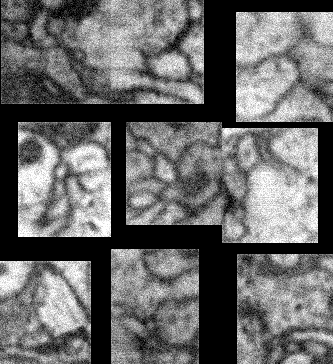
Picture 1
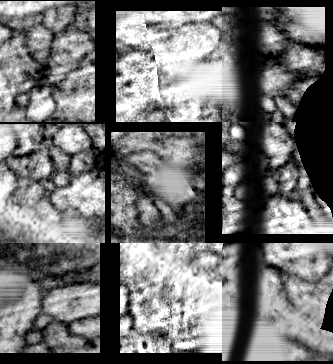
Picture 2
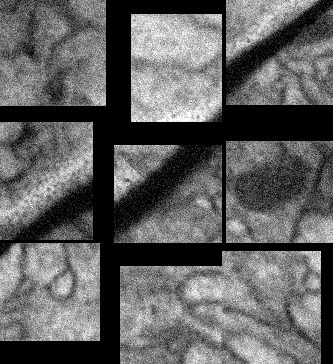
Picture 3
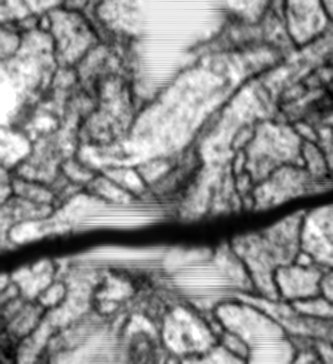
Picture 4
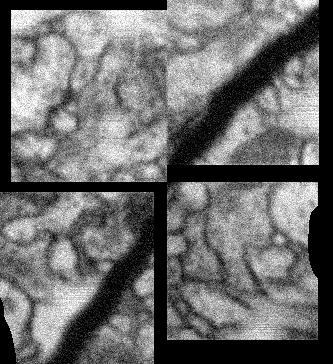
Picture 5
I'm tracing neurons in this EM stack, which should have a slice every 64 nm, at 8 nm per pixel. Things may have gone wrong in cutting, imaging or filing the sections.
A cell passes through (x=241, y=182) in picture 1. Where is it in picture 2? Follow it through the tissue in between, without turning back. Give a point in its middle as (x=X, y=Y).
(x=40, y=41)

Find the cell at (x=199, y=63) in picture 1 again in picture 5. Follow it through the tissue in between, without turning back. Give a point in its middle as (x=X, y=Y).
(x=266, y=263)

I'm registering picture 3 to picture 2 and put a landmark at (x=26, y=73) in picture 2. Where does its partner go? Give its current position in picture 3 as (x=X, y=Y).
(x=44, y=82)

